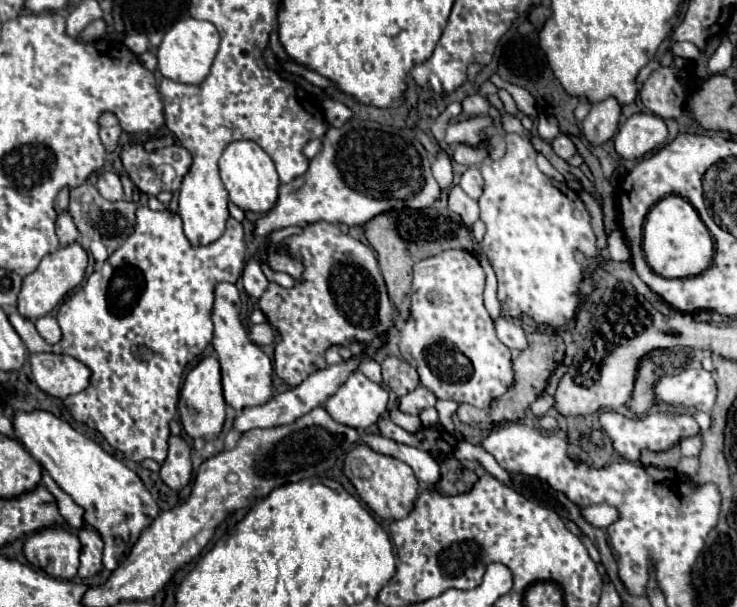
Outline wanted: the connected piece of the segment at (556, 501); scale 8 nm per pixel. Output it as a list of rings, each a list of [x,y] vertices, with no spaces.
[[[514,475],[512,477],[512,489],[520,495],[524,495],[530,501],[540,503],[546,509],[552,509],[556,513],[562,515],[562,519],[572,519],[590,539],[594,539],[596,549],[600,551],[602,557],[602,565],[604,567],[616,567],[616,559],[612,555],[612,549],[608,547],[606,541],[606,533],[602,529],[594,529],[584,517],[582,517],[582,509],[578,505],[574,505],[564,493],[554,491],[546,481],[536,479],[536,477],[528,477],[528,475]]]

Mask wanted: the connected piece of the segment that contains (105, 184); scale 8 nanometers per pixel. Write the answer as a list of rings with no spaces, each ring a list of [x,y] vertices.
[[[102,173],[98,177],[96,189],[100,191],[100,195],[108,201],[120,201],[124,199],[124,191],[122,191],[122,183],[120,177],[116,173]]]

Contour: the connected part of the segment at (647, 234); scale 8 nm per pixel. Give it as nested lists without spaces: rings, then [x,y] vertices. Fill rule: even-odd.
[[[669,195],[651,208],[644,224],[642,249],[648,265],[658,275],[668,279],[700,275],[710,267],[714,257],[714,243],[710,231],[700,219],[696,209],[678,195]]]

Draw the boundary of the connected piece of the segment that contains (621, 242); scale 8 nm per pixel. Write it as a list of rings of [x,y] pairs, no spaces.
[[[622,231],[608,233],[608,253],[614,261],[630,261],[630,249]]]

